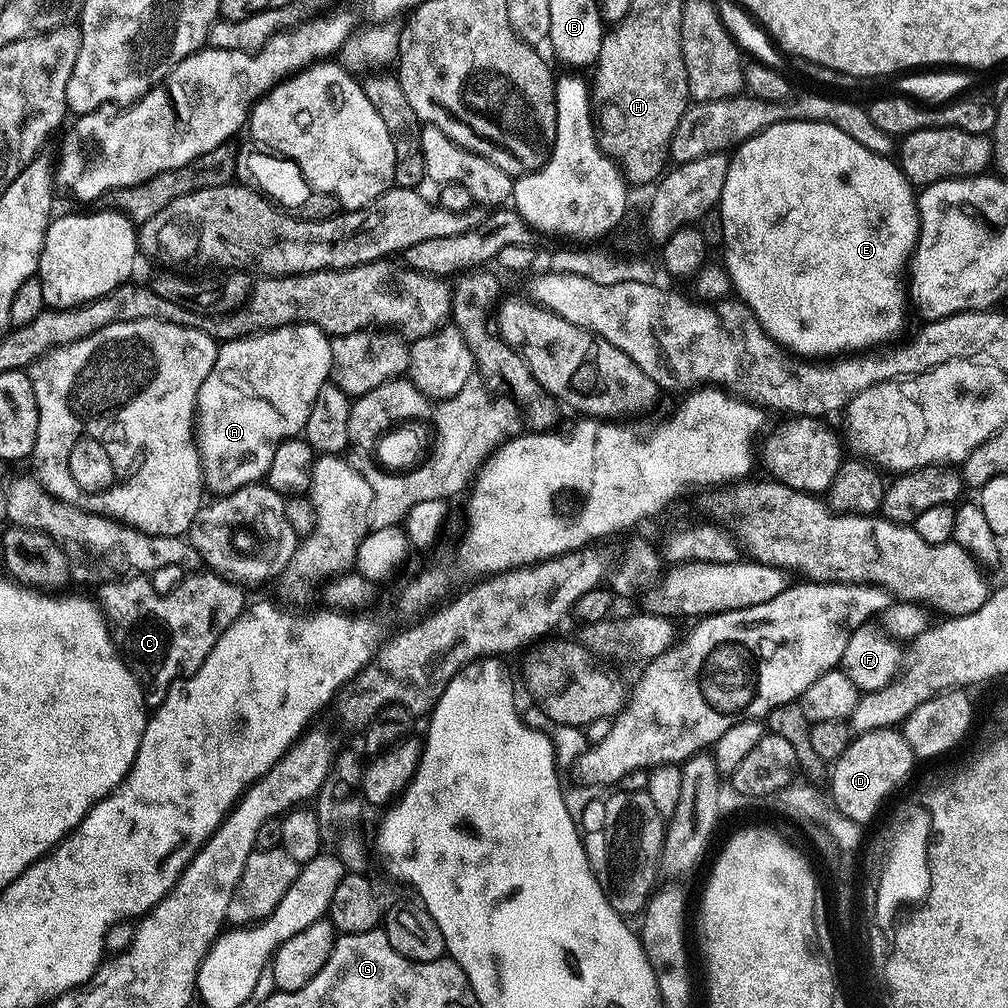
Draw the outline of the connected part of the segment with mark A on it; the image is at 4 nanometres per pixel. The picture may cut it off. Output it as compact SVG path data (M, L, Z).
M287 324L284 328L269 328L261 330L251 336L241 336L239 340L223 341L216 349L216 361L206 374L202 386L196 395L196 423L194 431L196 434L196 449L200 451L200 465L204 475L204 487L209 493L223 494L255 484L268 471L268 462L272 458L272 448L277 442L296 438L303 433L306 426L306 418L310 418L310 406L314 398L318 398L318 390L322 390L324 384L329 383L332 375L332 341L328 333L323 332L317 324Z

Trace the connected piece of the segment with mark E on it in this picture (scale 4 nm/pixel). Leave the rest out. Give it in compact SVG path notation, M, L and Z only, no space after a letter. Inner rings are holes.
M795 118L781 120L779 124L755 132L731 153L726 170L726 186L722 186L722 198L718 205L720 232L724 235L722 263L732 279L735 295L740 295L737 297L755 314L766 334L801 358L839 358L845 353L872 350L891 341L895 337L892 335L904 324L906 288L903 283L900 285L900 275L903 272L905 275L906 265L916 247L916 239L920 237L920 209L914 186L900 173L897 161L888 158L879 152L871 152L862 146L862 142L850 138L850 134L842 134L838 126Z

